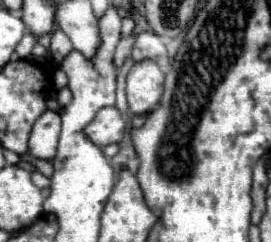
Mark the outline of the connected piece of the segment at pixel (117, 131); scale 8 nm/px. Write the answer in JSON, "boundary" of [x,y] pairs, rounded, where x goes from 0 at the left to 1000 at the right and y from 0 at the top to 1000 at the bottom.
{"boundary":[[[376,446],[362,455],[354,488],[310,529],[310,554],[369,612],[443,587],[458,562],[458,496],[435,446]]]}

